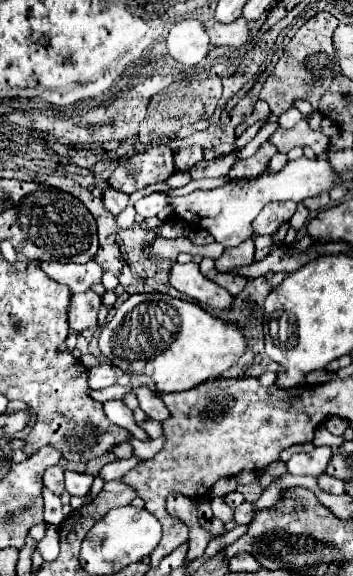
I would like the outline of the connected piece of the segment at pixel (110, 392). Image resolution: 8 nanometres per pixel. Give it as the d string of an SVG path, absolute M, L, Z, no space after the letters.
M112 385L112 387L108 387L108 389L104 389L104 391L92 391L92 389L88 389L88 393L90 393L90 397L94 397L96 401L110 401L110 399L124 399L124 395L126 393L130 393L132 389L130 387L122 387L122 385Z

